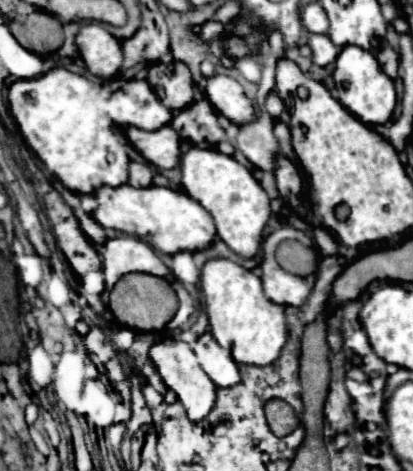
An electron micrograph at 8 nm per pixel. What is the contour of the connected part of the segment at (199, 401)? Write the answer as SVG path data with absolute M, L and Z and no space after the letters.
M164 339L164 341L156 343L150 349L150 359L156 365L156 371L160 373L162 381L166 383L166 387L172 389L178 395L178 399L182 401L188 419L190 421L204 419L210 413L210 409L214 407L216 385L210 381L210 377L206 377L206 373L198 365L198 359L196 359L194 351L188 347L188 343L176 341L176 339Z

